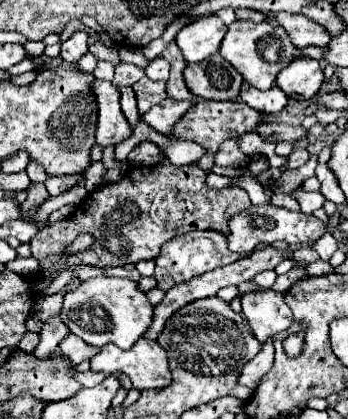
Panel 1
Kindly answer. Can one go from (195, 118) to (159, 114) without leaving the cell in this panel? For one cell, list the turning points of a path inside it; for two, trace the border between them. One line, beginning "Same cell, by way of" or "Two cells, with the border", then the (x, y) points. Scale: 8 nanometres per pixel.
Two cells, with the border (169, 136), (175, 124), (183, 117), (184, 113), (188, 112), (188, 109), (192, 108), (193, 105)

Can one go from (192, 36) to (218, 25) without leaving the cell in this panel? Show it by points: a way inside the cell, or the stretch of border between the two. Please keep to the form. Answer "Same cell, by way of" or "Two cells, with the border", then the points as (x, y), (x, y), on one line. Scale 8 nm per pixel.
Same cell, by way of (205, 33)

